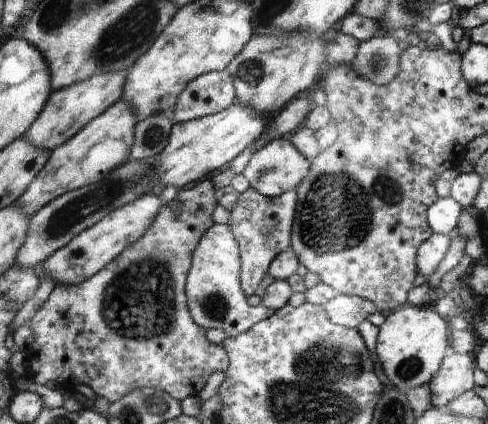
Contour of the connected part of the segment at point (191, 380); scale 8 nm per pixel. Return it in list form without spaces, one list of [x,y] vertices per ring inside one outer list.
[[[201,179],[197,182],[193,188],[187,188],[187,190],[179,189],[175,202],[180,205],[180,208],[171,208],[171,205],[166,204],[159,210],[158,216],[155,217],[153,224],[147,229],[145,236],[139,238],[134,245],[129,246],[125,252],[119,258],[115,258],[113,262],[106,269],[98,272],[89,281],[83,282],[83,284],[56,284],[55,290],[49,298],[49,302],[37,312],[35,318],[32,320],[32,327],[35,335],[34,344],[25,350],[26,362],[27,362],[27,375],[31,380],[39,384],[56,385],[61,384],[73,384],[75,387],[79,385],[87,385],[94,389],[94,392],[99,397],[105,397],[111,403],[123,400],[128,394],[131,394],[134,390],[141,389],[143,387],[153,387],[155,389],[165,391],[171,395],[176,401],[182,401],[187,396],[197,395],[205,388],[207,379],[213,372],[226,372],[230,366],[230,358],[227,354],[225,347],[221,344],[215,344],[206,337],[206,330],[197,326],[187,306],[187,296],[185,292],[187,273],[192,265],[193,251],[197,248],[199,240],[211,224],[211,214],[215,210],[215,194],[213,192],[213,182],[207,179]]]

